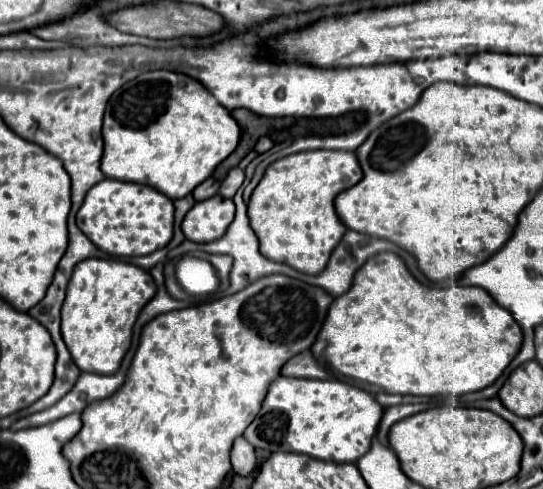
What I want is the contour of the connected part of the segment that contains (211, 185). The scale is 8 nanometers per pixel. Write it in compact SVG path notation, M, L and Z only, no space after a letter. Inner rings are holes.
M207 178L205 182L201 182L201 186L197 186L197 190L193 190L193 198L195 200L207 200L211 196L215 196L219 190L219 182L213 178Z

